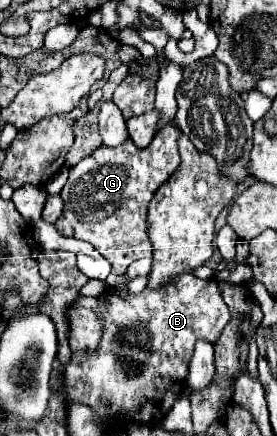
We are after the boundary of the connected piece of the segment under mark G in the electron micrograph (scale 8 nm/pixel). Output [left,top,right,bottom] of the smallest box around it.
[54,125,178,275]

